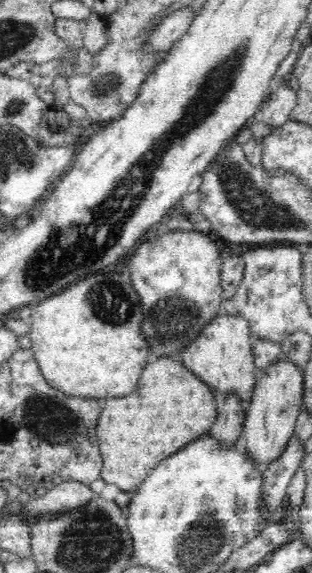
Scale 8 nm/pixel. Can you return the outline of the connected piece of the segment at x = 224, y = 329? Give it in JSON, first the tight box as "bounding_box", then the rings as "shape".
{"bounding_box":[179,310,282,411],"shape":[[[222,310],[207,323],[205,329],[201,329],[197,333],[197,337],[193,341],[190,341],[189,345],[185,345],[185,349],[181,349],[179,356],[181,362],[189,371],[197,373],[196,376],[201,378],[201,381],[212,386],[212,390],[216,393],[218,409],[224,405],[227,393],[236,393],[245,403],[245,410],[247,411],[257,373],[260,373],[263,369],[267,369],[269,365],[273,365],[282,355],[282,346],[279,343],[275,343],[270,339],[253,339],[249,322],[241,314],[226,313]]]}

